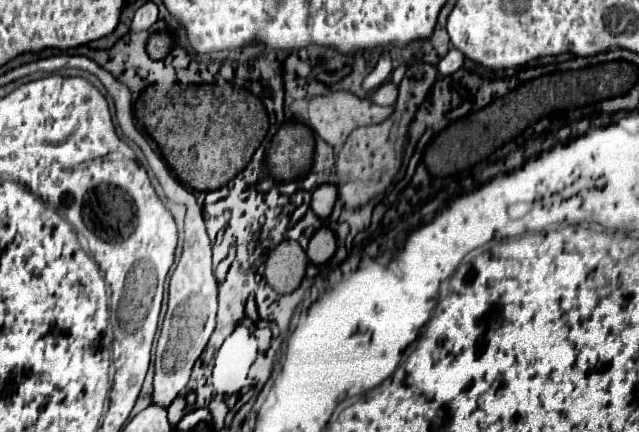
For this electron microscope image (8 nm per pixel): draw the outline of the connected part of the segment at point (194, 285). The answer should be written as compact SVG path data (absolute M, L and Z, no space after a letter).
M55 56L55 62L59 62L57 68L79 68L79 70L87 70L91 74L95 74L103 86L107 88L107 94L113 98L115 102L115 110L117 110L117 122L123 130L123 134L133 140L145 154L153 174L157 176L165 196L169 202L175 204L185 204L187 214L185 214L185 242L183 242L183 252L181 252L181 260L171 276L171 284L169 284L169 310L167 310L161 327L160 337L157 342L155 352L155 382L153 382L153 402L161 404L161 406L169 406L173 402L173 398L187 386L191 368L195 364L195 360L201 356L201 352L205 350L213 328L215 328L215 312L217 312L217 280L213 276L211 270L211 240L205 232L205 224L203 224L203 214L201 214L201 206L195 202L193 192L183 186L167 168L167 164L153 152L153 148L149 146L149 142L141 136L141 132L135 128L133 122L133 112L131 112L131 94L129 88L123 86L121 82L117 82L107 70L103 70L101 66L97 66L91 58L87 56Z

